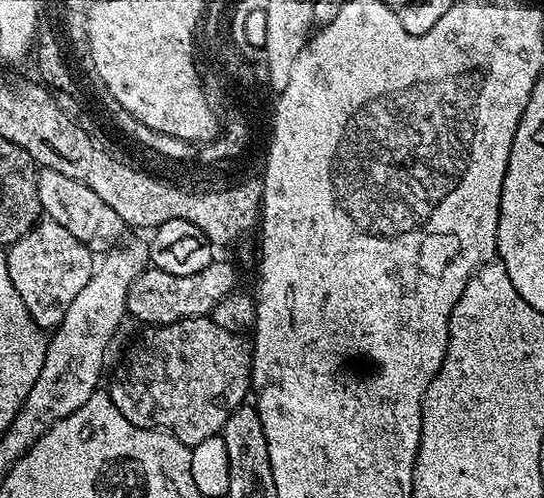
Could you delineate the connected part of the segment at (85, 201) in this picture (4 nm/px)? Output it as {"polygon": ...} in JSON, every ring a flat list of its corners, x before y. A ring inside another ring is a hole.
{"polygon":[[43,167,38,170,37,184,42,212,63,225,67,233,79,237,88,251,108,253,126,238,127,228,119,213,115,213,115,209,111,209,111,205,102,201,92,189,87,189,87,185,75,181,75,177,66,177,63,173,55,173,55,169]]}

